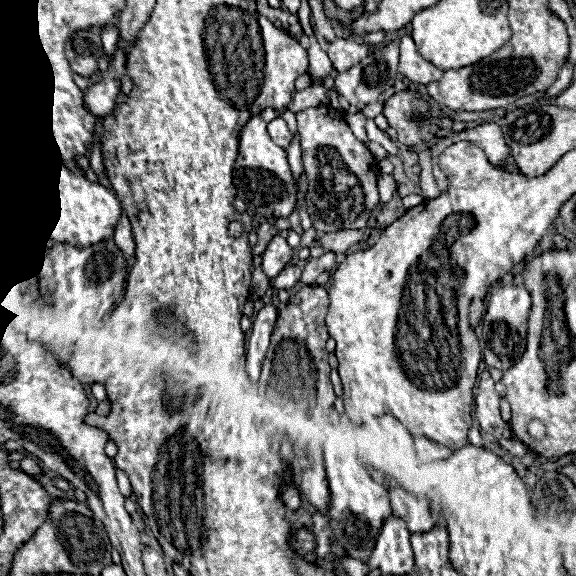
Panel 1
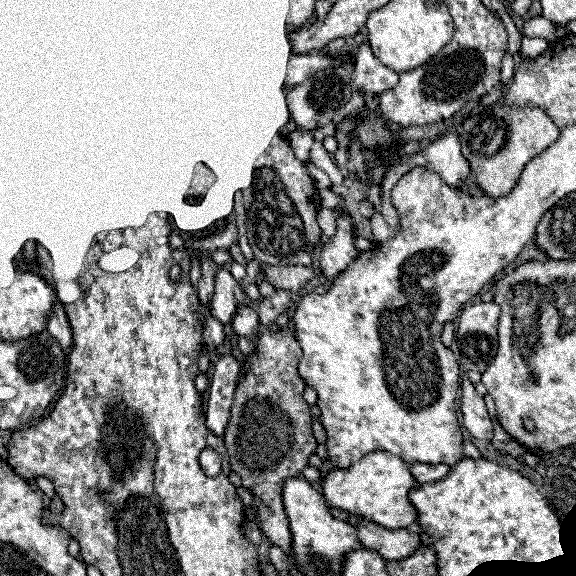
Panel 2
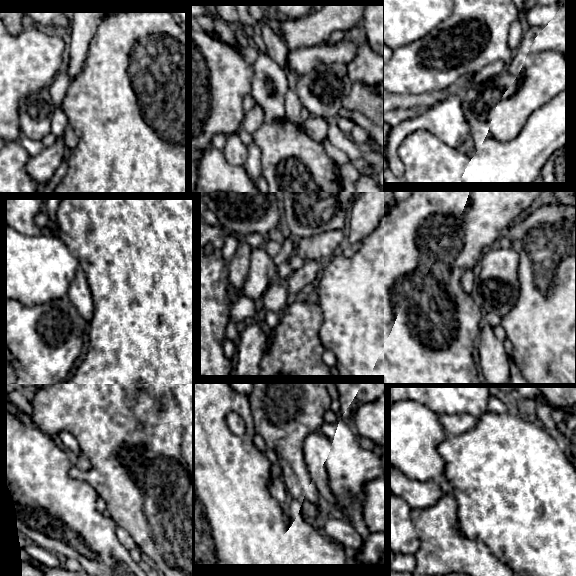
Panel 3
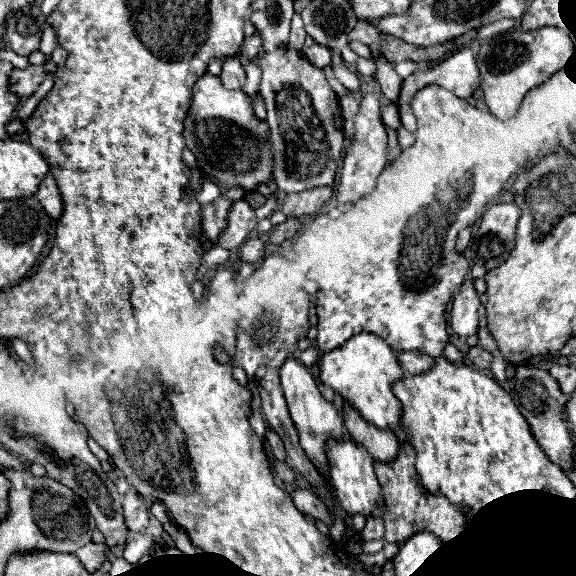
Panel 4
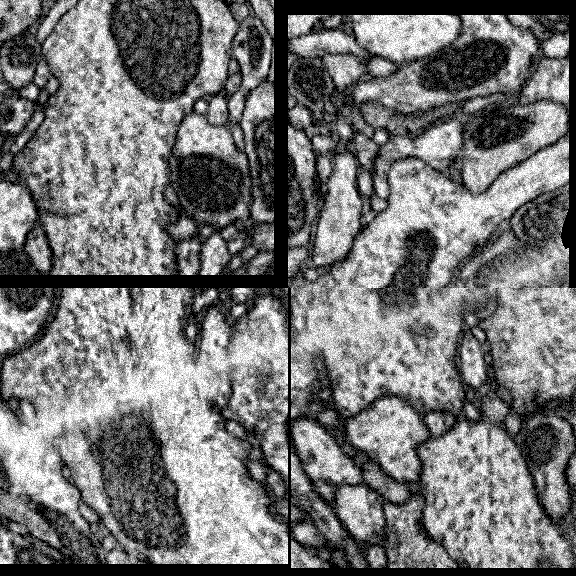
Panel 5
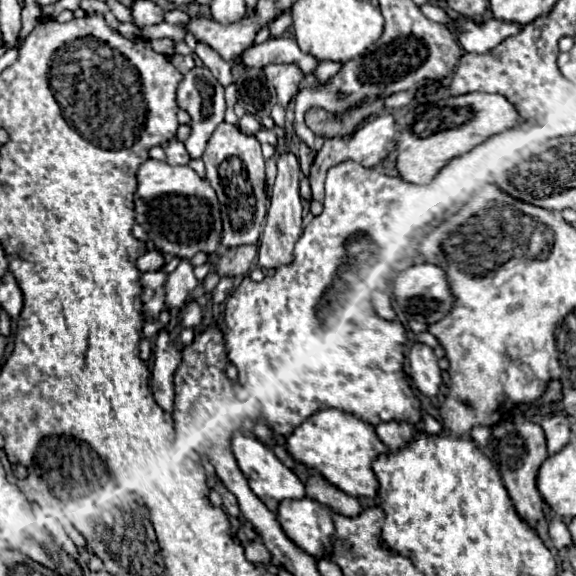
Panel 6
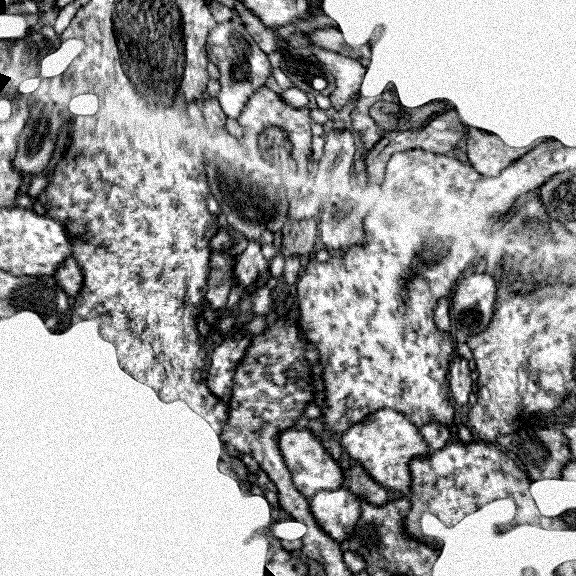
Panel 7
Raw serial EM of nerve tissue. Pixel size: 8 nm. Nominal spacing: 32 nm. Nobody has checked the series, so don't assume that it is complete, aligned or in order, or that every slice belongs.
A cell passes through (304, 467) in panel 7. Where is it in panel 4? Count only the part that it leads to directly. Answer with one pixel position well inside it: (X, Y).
(311, 414)

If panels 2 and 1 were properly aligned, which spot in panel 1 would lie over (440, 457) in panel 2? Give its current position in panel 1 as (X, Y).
(447, 439)

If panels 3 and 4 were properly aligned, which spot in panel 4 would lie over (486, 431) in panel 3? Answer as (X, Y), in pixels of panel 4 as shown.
(438, 374)

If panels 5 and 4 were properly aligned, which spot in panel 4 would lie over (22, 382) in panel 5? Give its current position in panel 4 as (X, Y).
(14, 319)

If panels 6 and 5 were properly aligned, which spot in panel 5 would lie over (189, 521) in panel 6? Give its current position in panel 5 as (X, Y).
(221, 493)

